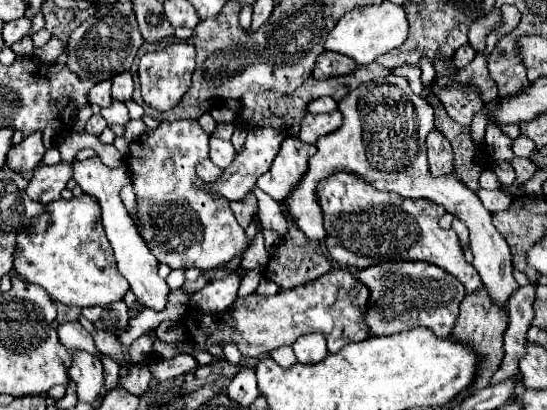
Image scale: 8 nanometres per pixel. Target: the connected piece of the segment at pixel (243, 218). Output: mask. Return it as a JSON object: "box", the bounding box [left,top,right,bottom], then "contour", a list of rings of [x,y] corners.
{"box":[230,193,258,227],"contour":[[[248,193],[246,199],[242,199],[242,201],[252,201],[252,207],[250,207],[250,205],[244,205],[242,201],[230,203],[230,207],[232,207],[232,211],[234,211],[234,215],[236,215],[236,219],[238,219],[238,223],[240,223],[242,227],[248,227],[250,219],[254,217],[254,213],[256,213],[256,209],[258,209],[258,205],[256,205],[254,199],[256,199],[256,197],[254,197],[252,193]]]}

